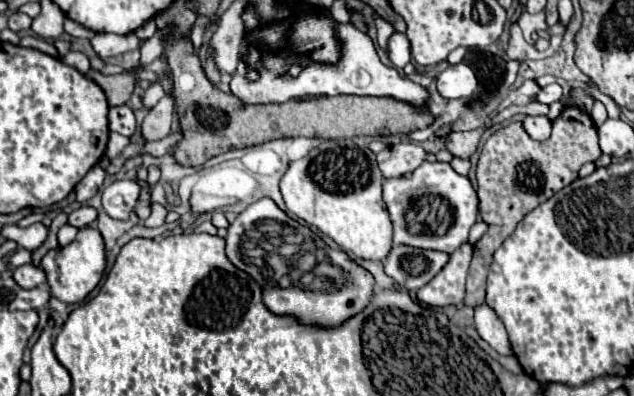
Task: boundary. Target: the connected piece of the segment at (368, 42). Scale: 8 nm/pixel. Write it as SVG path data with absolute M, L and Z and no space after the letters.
M338 25L338 39L342 39L342 63L338 67L306 67L302 75L291 78L286 75L290 61L268 51L264 59L264 67L260 69L258 83L246 83L242 79L242 63L238 63L238 81L230 81L230 91L238 97L244 105L268 105L268 103L286 103L290 99L304 99L304 97L318 97L318 95L372 95L372 97L392 97L412 107L424 107L430 101L430 93L410 81L404 79L396 69L386 67L374 47L374 41L358 31L354 25Z

